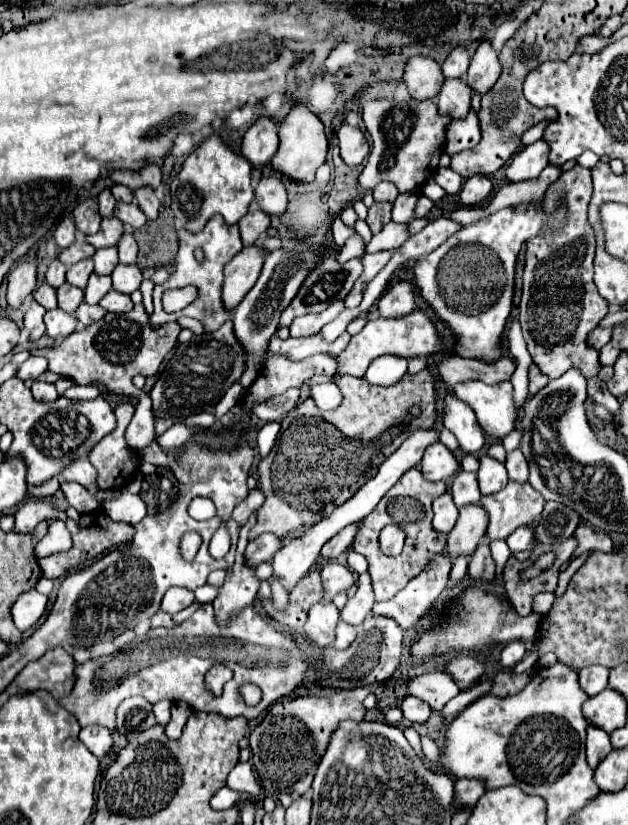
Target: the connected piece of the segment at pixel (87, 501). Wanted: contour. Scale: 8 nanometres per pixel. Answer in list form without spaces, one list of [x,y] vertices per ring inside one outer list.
[[[62,481],[60,489],[62,489],[66,501],[68,501],[78,513],[82,513],[82,515],[84,515],[84,513],[94,513],[94,511],[100,507],[100,505],[96,503],[94,495],[92,495],[86,487],[82,487],[82,485],[78,485],[78,483]]]

